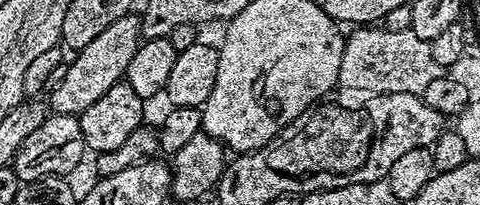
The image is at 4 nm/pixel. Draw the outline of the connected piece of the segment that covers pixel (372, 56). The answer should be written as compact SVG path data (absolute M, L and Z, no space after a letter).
M359 26L352 36L346 37L341 54L339 84L352 88L355 94L378 94L381 92L413 92L421 94L433 78L441 75L428 41L417 38L410 30L390 32L382 26Z

